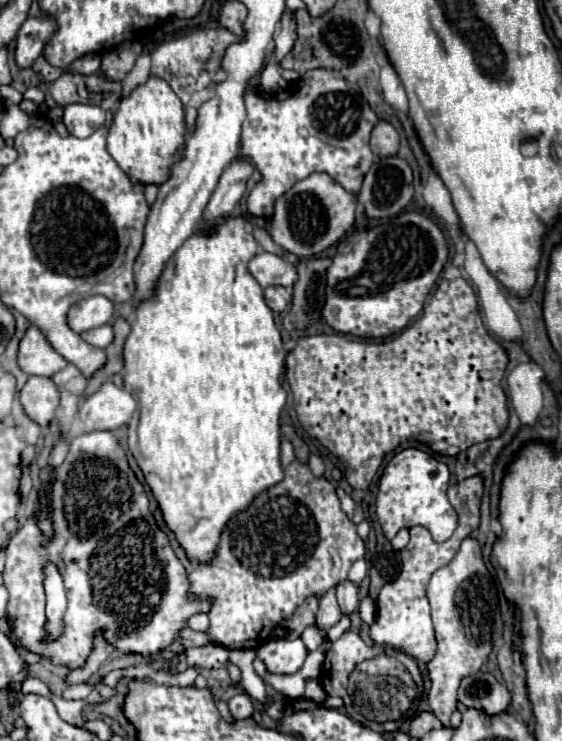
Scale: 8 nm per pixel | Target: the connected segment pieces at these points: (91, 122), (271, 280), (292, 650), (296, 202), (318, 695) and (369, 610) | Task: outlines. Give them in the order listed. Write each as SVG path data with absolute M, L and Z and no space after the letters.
M67 105L65 107L65 115L63 115L63 123L67 127L67 131L75 137L89 137L93 131L97 131L97 127L101 127L105 121L105 111L95 107L95 105Z
M257 253L249 261L249 273L257 279L257 283L265 289L269 285L283 285L291 287L293 279L297 279L297 273L293 271L293 265L285 259L271 255L271 253Z
M277 639L257 649L257 657L265 661L267 669L279 675L297 673L303 667L307 655L309 651L301 639Z
M313 173L309 175L307 179L299 181L293 185L291 191L287 191L283 197L277 199L275 203L275 213L273 213L273 219L271 219L271 237L273 241L283 247L285 251L297 255L297 257L311 257L311 255L317 255L321 251L325 251L329 245L337 243L345 231L353 225L355 221L355 195L347 193L339 183L335 183L327 173Z
M311 681L311 683L307 685L307 689L305 689L305 697L307 697L307 699L313 699L315 703L323 703L325 697L327 697L327 693L323 691L323 687L321 687L319 683Z
M370 596L361 599L358 614L360 618L368 625L371 625L374 622L375 603Z

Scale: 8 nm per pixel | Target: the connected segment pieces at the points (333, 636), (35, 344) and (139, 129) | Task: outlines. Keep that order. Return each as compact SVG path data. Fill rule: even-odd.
M344 615L341 620L328 630L328 639L335 642L341 635L349 629L351 625L350 616Z
M29 327L19 349L19 367L27 375L51 377L67 367L67 361L51 347L39 327Z
M149 77L147 83L135 87L127 99L121 99L109 127L107 151L131 181L163 185L171 175L171 167L183 159L185 135L185 111L181 99L163 79Z

